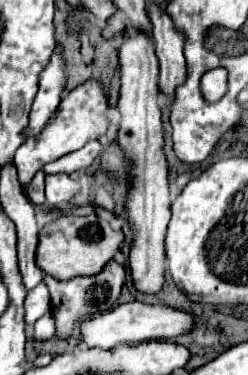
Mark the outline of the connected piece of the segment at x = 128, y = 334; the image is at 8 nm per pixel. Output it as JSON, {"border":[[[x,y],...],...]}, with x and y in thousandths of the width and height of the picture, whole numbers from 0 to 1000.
{"border":[[[504,808],[504,813],[472,813],[464,824],[407,835],[407,840],[375,840],[367,851],[343,851],[335,861],[319,861],[319,915],[335,915],[343,925],[399,925],[399,931],[456,931],[472,920],[520,915],[520,920],[552,920],[577,909],[617,909],[617,904],[690,904],[738,888],[762,888],[778,877],[778,845],[762,835],[714,829],[698,819],[673,813],[593,813],[593,808]]]}

